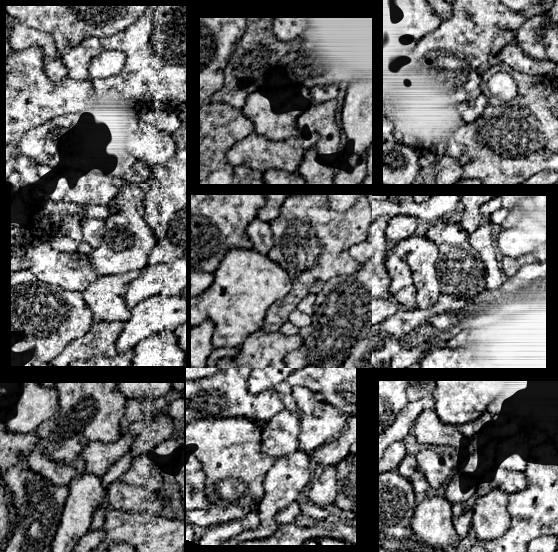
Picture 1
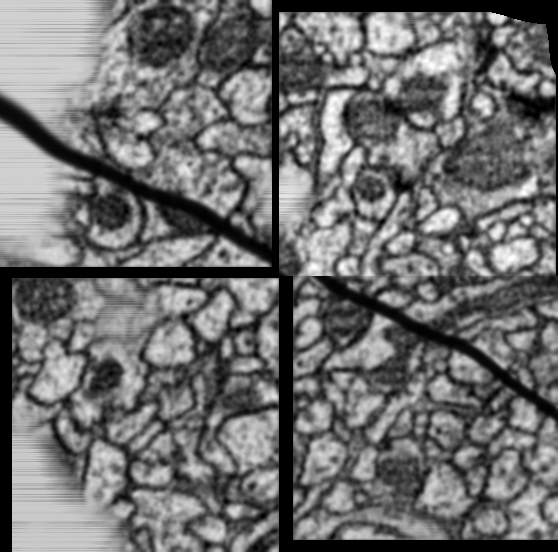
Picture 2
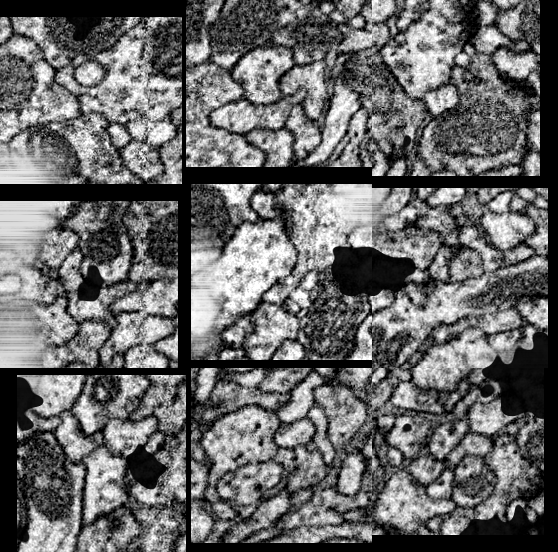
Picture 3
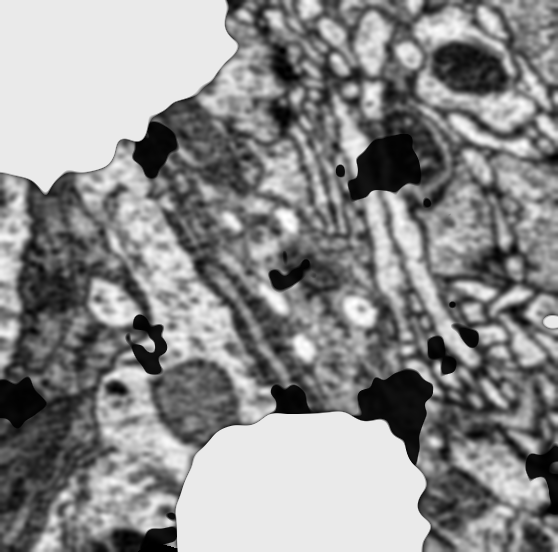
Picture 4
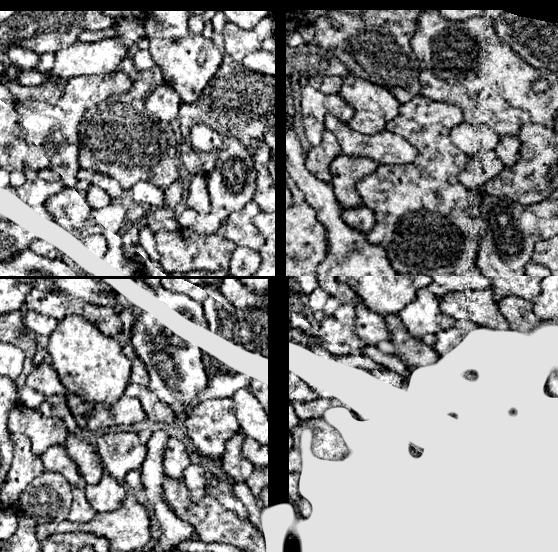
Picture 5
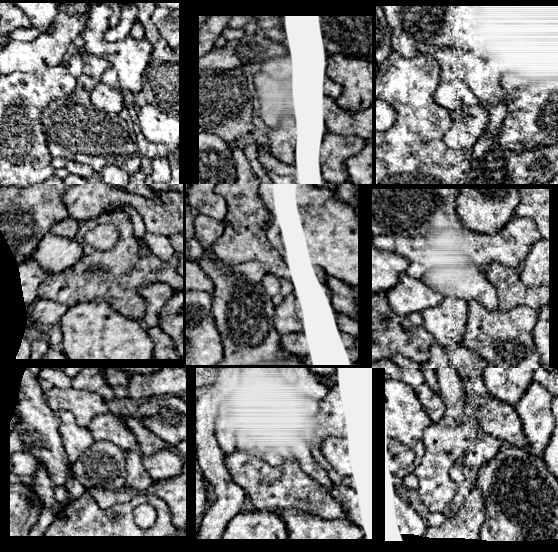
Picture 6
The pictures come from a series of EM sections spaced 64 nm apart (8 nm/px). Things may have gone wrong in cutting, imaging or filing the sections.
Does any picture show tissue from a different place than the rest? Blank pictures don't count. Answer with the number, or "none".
4

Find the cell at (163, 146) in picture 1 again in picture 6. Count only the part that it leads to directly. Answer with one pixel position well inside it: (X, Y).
(467, 123)

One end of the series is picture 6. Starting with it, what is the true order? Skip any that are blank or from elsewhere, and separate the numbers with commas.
6, 5, 3, 2, 1

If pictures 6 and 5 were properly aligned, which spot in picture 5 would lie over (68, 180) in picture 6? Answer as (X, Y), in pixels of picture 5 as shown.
(96, 193)

